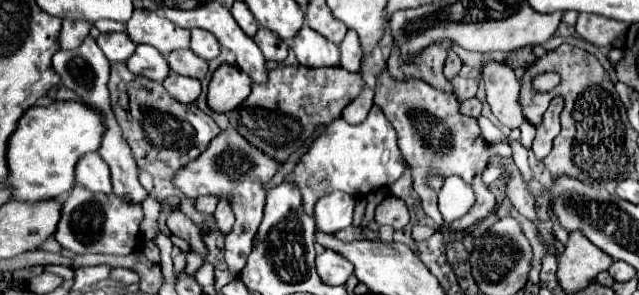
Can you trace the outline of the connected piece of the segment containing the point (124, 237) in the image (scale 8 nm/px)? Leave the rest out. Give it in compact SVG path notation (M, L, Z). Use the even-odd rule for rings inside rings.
M76 186L70 196L62 202L60 222L54 238L58 244L74 254L116 254L126 256L136 252L140 224L144 220L142 206L122 200L114 192L100 194L90 192L84 186Z

